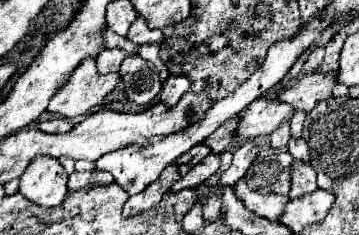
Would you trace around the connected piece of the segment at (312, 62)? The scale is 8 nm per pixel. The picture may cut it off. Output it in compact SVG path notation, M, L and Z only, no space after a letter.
M324 47L314 49L314 51L310 53L310 57L306 59L306 63L304 63L304 71L314 71L314 69L322 63L322 59L324 59Z

